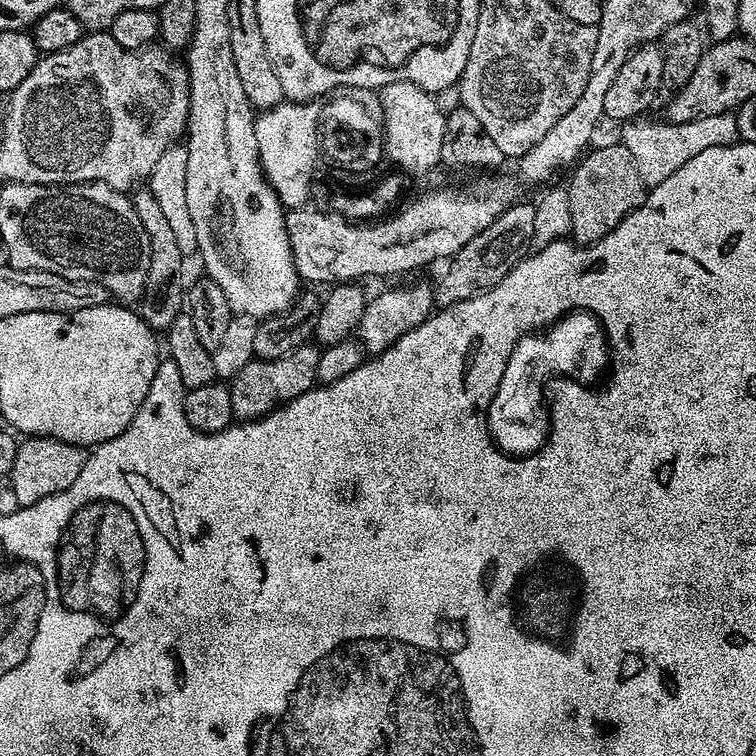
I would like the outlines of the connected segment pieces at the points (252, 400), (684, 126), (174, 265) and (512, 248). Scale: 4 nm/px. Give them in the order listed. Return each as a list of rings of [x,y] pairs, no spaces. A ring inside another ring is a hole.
[[[309,342],[298,346],[282,358],[254,358],[246,366],[242,366],[240,373],[230,381],[235,419],[240,422],[261,420],[263,416],[276,411],[283,404],[289,404],[294,398],[309,392],[316,384],[320,354],[321,349],[315,343]]]
[[[732,112],[714,114],[710,118],[698,118],[694,122],[682,122],[670,124],[667,119],[648,120],[649,118],[637,118],[625,123],[622,142],[626,150],[634,158],[634,166],[638,166],[638,174],[645,186],[661,184],[678,170],[678,166],[684,165],[689,158],[702,150],[710,150],[710,146],[726,146],[737,143],[738,126]]]
[[[151,190],[140,192],[137,196],[131,197],[131,202],[138,214],[138,222],[142,222],[142,230],[146,230],[150,238],[150,270],[144,287],[144,295],[138,301],[138,311],[140,317],[153,330],[167,330],[174,322],[174,318],[182,314],[182,309],[186,304],[186,296],[182,288],[180,292],[180,275],[184,272],[186,257],[182,254],[182,250],[178,250],[178,242],[174,239],[166,214],[162,214],[162,206],[155,192]]]
[[[517,202],[511,204],[504,213],[498,217],[486,230],[482,230],[462,250],[458,250],[447,261],[444,273],[440,281],[435,281],[436,304],[440,308],[448,308],[463,300],[469,300],[475,296],[481,296],[483,292],[489,292],[514,266],[519,264],[525,256],[529,255],[534,244],[534,210],[535,203],[523,204]]]

